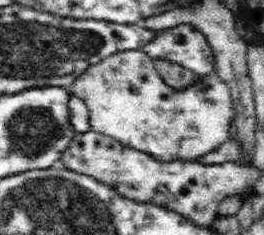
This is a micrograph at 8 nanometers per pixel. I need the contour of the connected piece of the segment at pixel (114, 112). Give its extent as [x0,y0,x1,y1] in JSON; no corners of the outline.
[65,50,235,163]

